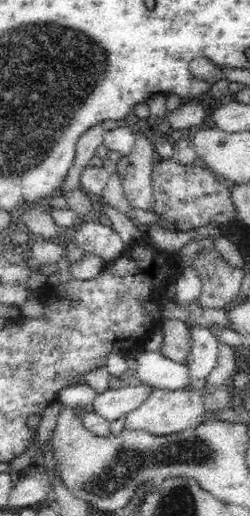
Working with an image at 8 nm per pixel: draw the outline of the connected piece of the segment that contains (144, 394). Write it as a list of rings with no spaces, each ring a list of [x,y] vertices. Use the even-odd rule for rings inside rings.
[[[147,385],[125,386],[107,389],[93,401],[93,410],[109,423],[121,420],[124,416],[144,403],[153,388]]]

